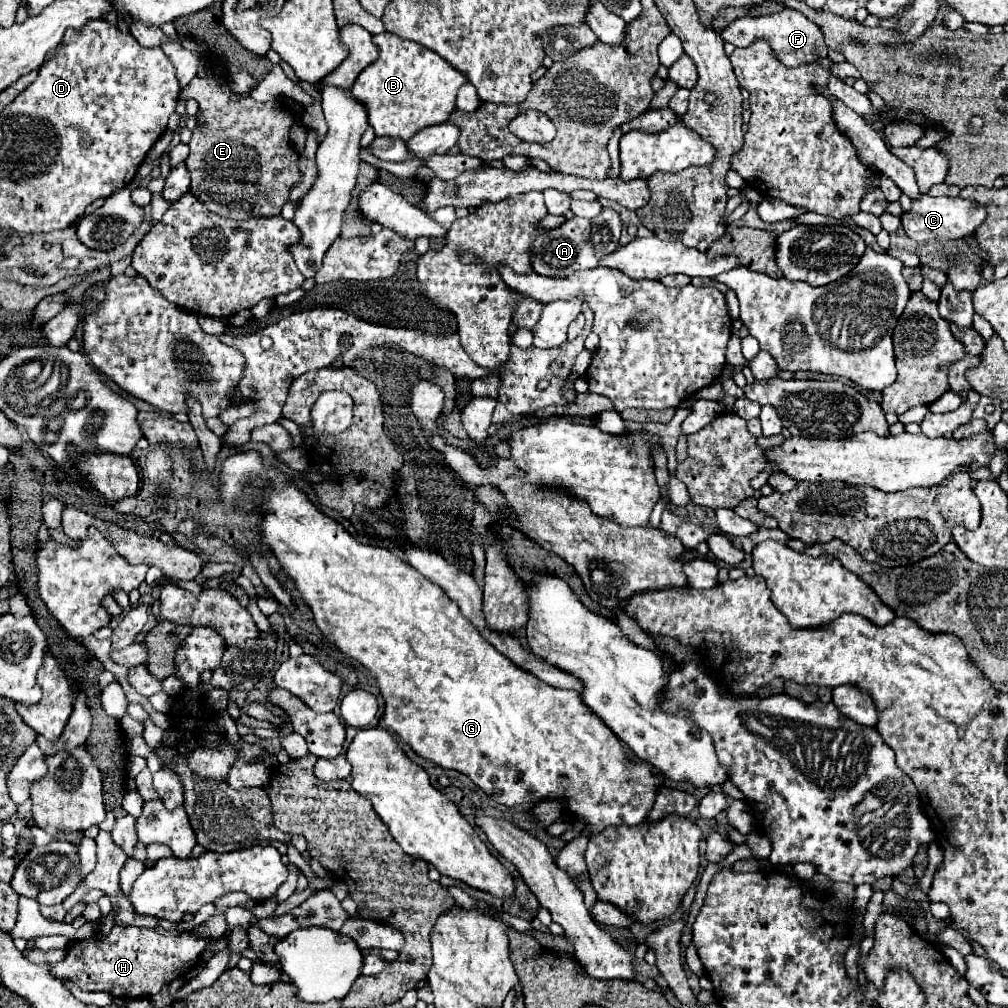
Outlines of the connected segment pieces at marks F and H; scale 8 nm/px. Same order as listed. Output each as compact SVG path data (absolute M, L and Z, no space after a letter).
M781 9L779 13L765 15L765 17L739 17L721 31L721 37L723 41L733 43L735 47L749 47L757 39L765 39L771 45L775 57L785 67L797 67L827 57L827 47L821 29L813 21L803 17L799 11L791 11L791 9Z
M229 892L215 900L217 909L205 923L197 925L193 931L183 931L179 935L161 935L155 929L145 927L119 927L113 925L111 935L103 939L99 933L83 939L73 941L67 947L67 955L61 963L51 965L53 977L65 981L73 981L81 991L103 991L111 997L121 999L141 999L159 993L165 985L173 983L175 979L183 977L191 969L199 965L201 953L207 943L215 941L223 933L227 933L225 911L229 907L241 906L249 910L256 908L257 904L247 894Z

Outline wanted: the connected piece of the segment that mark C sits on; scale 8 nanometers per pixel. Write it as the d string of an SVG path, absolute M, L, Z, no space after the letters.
M921 195L919 201L913 201L911 213L901 217L905 233L919 241L955 241L955 239L965 239L977 231L977 227L985 221L987 213L985 209L971 201L971 199L961 199L961 197L931 197L931 195Z

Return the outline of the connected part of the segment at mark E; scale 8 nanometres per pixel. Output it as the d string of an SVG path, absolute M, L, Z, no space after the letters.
M195 77L181 89L179 99L195 99L205 115L205 123L193 131L189 143L189 191L205 203L211 213L221 217L249 219L279 215L289 199L291 187L301 179L297 167L299 155L289 143L289 129L295 123L293 115L277 101L259 103L249 97L233 103L229 85L213 77Z

